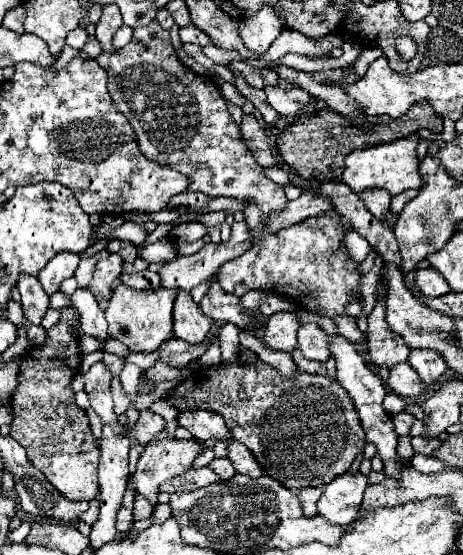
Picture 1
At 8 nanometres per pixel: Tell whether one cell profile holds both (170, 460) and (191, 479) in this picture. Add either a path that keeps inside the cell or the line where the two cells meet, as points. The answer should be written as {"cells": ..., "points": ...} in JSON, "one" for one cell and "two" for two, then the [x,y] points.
{"cells":"two","points":[[159,492],[159,487],[164,482],[167,482],[168,480],[175,478],[176,476],[180,476],[180,474],[184,474],[186,470],[193,468]]}

